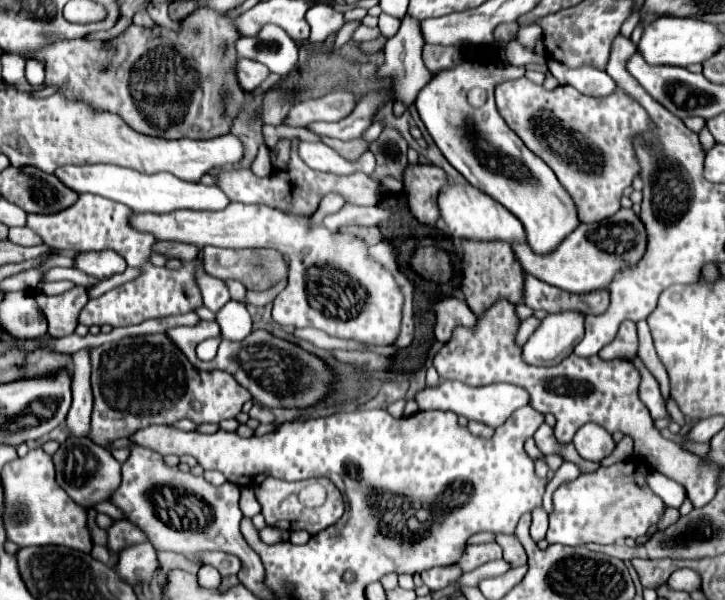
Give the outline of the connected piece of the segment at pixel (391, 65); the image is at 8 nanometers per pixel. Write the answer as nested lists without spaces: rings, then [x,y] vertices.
[[[409,15],[401,19],[399,31],[387,39],[385,43],[385,63],[379,69],[381,77],[387,77],[389,83],[395,85],[395,99],[403,101],[405,105],[411,105],[417,97],[417,93],[431,81],[433,73],[425,67],[421,59],[421,23]]]

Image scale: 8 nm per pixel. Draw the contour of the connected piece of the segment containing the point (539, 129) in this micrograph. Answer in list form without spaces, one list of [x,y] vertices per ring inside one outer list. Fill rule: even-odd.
[[[525,79],[497,85],[495,103],[499,115],[525,147],[553,169],[573,199],[581,223],[603,221],[619,211],[623,189],[629,187],[639,173],[629,137],[651,129],[651,121],[647,121],[647,113],[643,113],[641,105],[625,93],[619,93],[619,89],[605,99],[593,99],[569,85],[545,91],[541,85]]]

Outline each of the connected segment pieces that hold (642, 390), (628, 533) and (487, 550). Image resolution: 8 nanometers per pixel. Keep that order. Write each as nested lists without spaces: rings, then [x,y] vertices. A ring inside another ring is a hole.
[[[635,355],[631,359],[631,363],[639,369],[641,373],[641,385],[639,385],[639,399],[647,405],[647,409],[651,411],[651,417],[653,419],[661,419],[665,417],[667,409],[665,409],[665,403],[663,403],[663,397],[659,393],[659,383],[655,381],[655,377],[647,371],[647,367],[643,365],[643,361]]]
[[[635,459],[601,467],[595,473],[579,475],[573,481],[561,483],[553,493],[553,511],[549,513],[549,545],[585,545],[585,543],[617,543],[625,537],[637,539],[655,525],[665,509],[661,497],[647,489],[645,477],[649,469],[637,469]]]
[[[481,543],[481,545],[465,545],[465,551],[459,559],[459,567],[463,573],[481,567],[487,561],[501,559],[501,547],[497,543]]]

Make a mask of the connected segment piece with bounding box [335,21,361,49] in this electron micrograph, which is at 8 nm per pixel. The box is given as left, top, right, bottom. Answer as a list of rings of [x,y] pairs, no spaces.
[[[351,21],[351,23],[345,23],[341,29],[339,29],[339,33],[337,33],[337,39],[335,39],[335,45],[337,45],[337,49],[339,47],[343,47],[349,39],[351,39],[351,35],[353,35],[353,31],[357,29],[361,25],[361,21]]]

